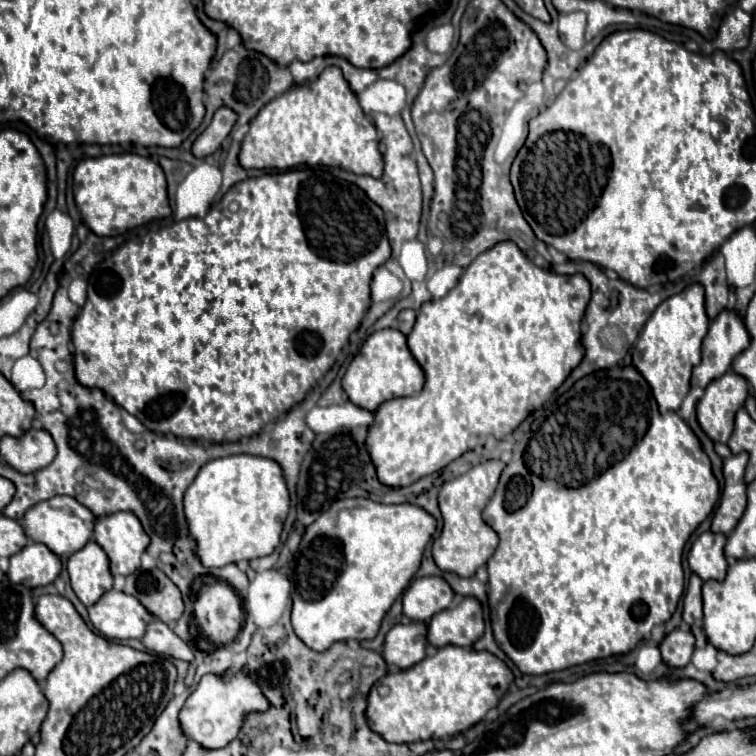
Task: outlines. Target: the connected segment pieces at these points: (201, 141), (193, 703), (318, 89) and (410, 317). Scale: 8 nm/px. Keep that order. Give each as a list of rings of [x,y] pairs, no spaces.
[[[220,107],[210,125],[204,129],[204,133],[198,135],[198,139],[194,141],[192,145],[192,153],[196,157],[206,157],[206,155],[212,155],[214,151],[218,151],[218,147],[222,145],[222,141],[228,137],[230,129],[234,127],[238,115],[230,109],[230,107]]]
[[[246,669],[232,673],[228,679],[224,675],[208,673],[202,677],[196,691],[188,697],[184,711],[180,713],[180,723],[184,727],[184,733],[190,739],[198,741],[202,747],[220,749],[226,747],[238,735],[250,711],[268,711],[268,707],[270,703],[266,695],[262,693],[260,685],[250,677]]]
[[[326,67],[314,81],[294,85],[272,103],[266,103],[256,119],[250,121],[250,131],[240,149],[240,165],[244,169],[276,171],[288,171],[298,165],[330,165],[376,179],[384,169],[376,127],[364,115],[356,93],[338,67]]]
[[[404,309],[404,311],[400,311],[400,315],[398,315],[398,329],[400,329],[404,335],[408,335],[408,333],[412,331],[412,327],[414,327],[414,321],[416,321],[416,313],[414,313],[412,309]]]

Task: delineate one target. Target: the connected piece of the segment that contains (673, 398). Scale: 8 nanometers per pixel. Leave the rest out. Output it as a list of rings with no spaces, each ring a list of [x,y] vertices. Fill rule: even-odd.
[[[694,283],[684,293],[662,301],[642,327],[632,351],[632,363],[644,375],[644,379],[648,379],[660,413],[678,411],[682,399],[690,391],[692,369],[700,363],[700,347],[704,335],[708,333],[708,325],[710,319],[704,305],[704,285]]]

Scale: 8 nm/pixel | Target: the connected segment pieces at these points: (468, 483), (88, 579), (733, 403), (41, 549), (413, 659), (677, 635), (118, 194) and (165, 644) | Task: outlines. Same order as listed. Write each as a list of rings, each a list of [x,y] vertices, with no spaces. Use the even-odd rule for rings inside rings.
[[[490,459],[474,465],[464,475],[444,483],[438,497],[444,529],[442,529],[442,535],[432,545],[434,561],[442,571],[452,571],[456,575],[468,577],[468,575],[474,575],[476,569],[486,565],[486,561],[492,557],[498,545],[498,533],[482,519],[482,511],[490,501],[490,497],[494,495],[502,469],[504,469],[504,463],[500,459]]]
[[[88,541],[86,547],[68,559],[68,573],[74,593],[86,607],[98,603],[98,599],[114,585],[110,559],[96,541]]]
[[[734,371],[724,373],[706,387],[704,397],[698,401],[696,413],[700,427],[712,441],[726,443],[730,439],[736,411],[744,405],[746,397],[748,381]]]
[[[28,543],[22,551],[10,557],[8,579],[30,589],[50,585],[62,569],[62,561],[42,543]]]
[[[398,623],[388,631],[382,655],[390,667],[408,669],[424,659],[426,643],[424,623]]]
[[[674,629],[670,631],[662,641],[660,641],[660,651],[662,659],[670,667],[684,667],[694,651],[694,635],[692,631],[682,631]]]
[[[136,153],[82,159],[74,169],[72,189],[84,223],[96,235],[124,233],[138,225],[150,223],[152,219],[164,219],[172,213],[162,167],[150,157],[140,157]]]
[[[156,619],[148,625],[148,631],[142,637],[142,643],[158,655],[176,657],[176,659],[184,659],[184,661],[194,661],[192,649],[160,619]]]

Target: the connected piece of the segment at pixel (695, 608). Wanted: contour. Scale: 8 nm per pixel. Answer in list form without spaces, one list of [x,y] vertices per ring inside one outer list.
[[[692,573],[686,595],[684,595],[684,613],[682,613],[682,617],[688,625],[694,625],[696,621],[702,619],[702,593],[700,593],[702,583],[704,581]]]

